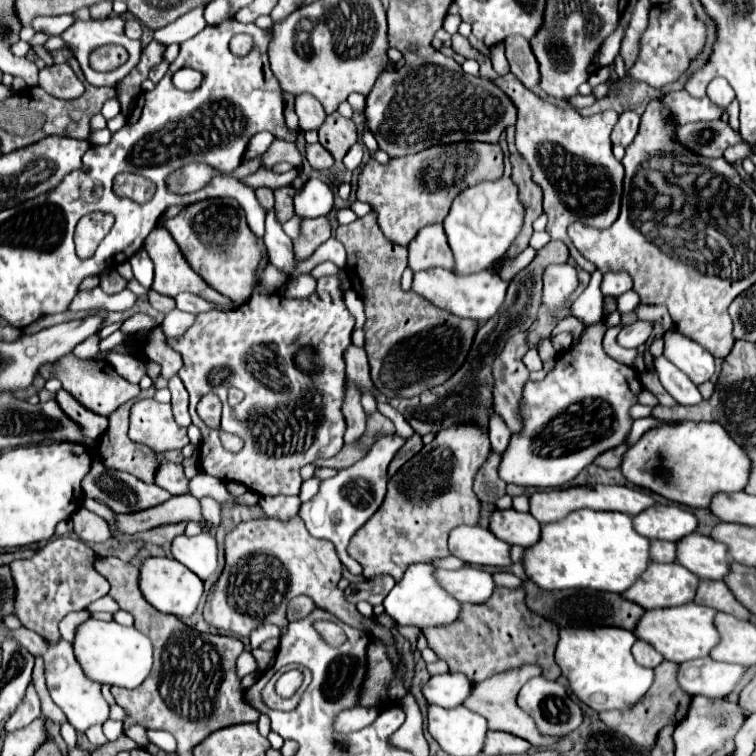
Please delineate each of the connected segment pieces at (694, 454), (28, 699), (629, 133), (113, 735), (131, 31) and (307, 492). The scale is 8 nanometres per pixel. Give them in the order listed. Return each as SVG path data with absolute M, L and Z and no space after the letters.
M674 422L650 428L624 454L620 470L634 486L690 508L706 508L718 492L744 490L750 462L718 422Z
M30 684L28 690L26 690L26 696L24 700L20 702L20 706L16 708L16 712L12 714L12 718L6 722L6 732L12 732L12 730L20 730L24 726L28 726L30 722L34 722L36 718L40 718L40 700L38 700L38 694L34 690L34 686Z
M628 110L628 112L620 114L620 118L612 130L612 144L620 144L626 148L638 132L638 124L640 124L640 116L636 112Z
M106 720L104 722L104 734L108 740L116 740L122 734L122 722L116 720Z
M128 16L128 18L126 18L126 36L132 38L132 40L138 40L140 34L142 34L142 26L140 26L140 22L138 22L136 18Z
M310 478L310 480L302 482L302 488L300 488L300 494L298 494L298 498L300 498L302 502L310 500L310 498L316 494L318 486L320 486L320 480L316 480L316 478Z

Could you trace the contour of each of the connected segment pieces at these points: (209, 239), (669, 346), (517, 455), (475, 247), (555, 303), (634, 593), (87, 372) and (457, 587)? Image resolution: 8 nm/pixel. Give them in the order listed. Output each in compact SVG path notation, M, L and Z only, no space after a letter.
M212 198L186 206L178 216L162 226L172 234L186 262L200 278L232 302L248 302L256 286L256 270L266 254L264 242L246 224L246 214L232 198Z
M668 330L664 334L664 356L680 368L694 384L710 380L714 374L714 358L698 342L680 334L678 330Z
M606 310L602 312L602 320L598 324L586 326L578 340L564 352L556 356L554 370L548 372L548 376L542 382L528 382L524 386L522 402L520 402L520 416L524 422L524 428L518 434L512 434L508 448L502 454L498 476L506 484L518 484L518 486L536 486L536 488L558 488L570 480L574 480L588 464L594 462L596 456L602 452L622 444L630 432L632 420L628 416L630 406L636 404L636 396L642 390L638 372L632 366L624 366L616 360L612 360L604 348L602 338L608 330L606 326Z
M502 176L494 182L480 182L456 196L442 226L448 244L454 252L458 274L482 272L488 264L502 258L514 242L522 222L522 206L518 200L516 184L510 176Z
M552 264L542 274L544 280L544 298L542 302L548 308L556 310L556 318L562 320L570 314L570 310L560 310L564 300L574 292L578 286L578 274L576 268L570 264Z
M650 562L648 570L622 594L624 598L638 602L644 610L670 608L692 602L696 594L698 578L684 566Z
M68 354L64 358L56 360L56 362L40 366L38 372L44 380L58 378L62 382L62 388L68 394L72 394L84 408L88 408L88 410L92 410L94 414L100 414L100 416L110 416L118 406L122 406L124 402L128 402L128 400L132 400L140 394L138 384L124 382L124 378L120 378L112 370L112 366L108 366L108 362L104 362L104 360L80 360L74 354Z
M464 566L460 570L436 570L434 578L458 602L482 604L494 592L492 576L476 566Z

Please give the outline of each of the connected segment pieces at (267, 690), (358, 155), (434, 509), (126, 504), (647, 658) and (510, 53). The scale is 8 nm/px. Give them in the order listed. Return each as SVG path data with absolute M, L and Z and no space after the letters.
M282 668L282 670L278 670L272 678L270 678L270 682L264 686L264 690L262 690L262 700L264 700L264 704L268 706L268 708L272 708L272 710L294 710L296 706L298 706L298 702L300 702L300 692L302 692L302 688L298 690L298 694L296 696L292 696L292 698L288 698L288 700L284 700L284 698L280 698L276 692L274 692L274 684L276 684L276 680L286 672L288 668Z
M354 144L354 146L348 150L348 154L344 156L344 166L346 166L348 170L358 168L358 166L360 166L360 162L362 162L362 156L364 156L362 146L360 146L360 144Z
M458 424L450 426L436 434L436 438L424 446L412 460L408 460L388 482L388 494L384 498L384 506L352 536L348 546L348 554L362 564L364 576L374 578L382 574L390 574L394 580L400 580L406 568L414 562L430 562L432 558L448 556L448 534L452 528L460 524L478 524L480 518L480 500L472 490L472 482L476 470L484 464L488 456L490 442L488 434L478 424Z
M94 460L92 470L88 472L88 476L82 482L82 488L86 492L88 498L94 498L98 502L104 502L106 506L110 506L114 512L118 514L128 514L128 512L138 512L138 510L146 510L150 506L158 506L162 502L168 500L168 492L156 484L146 484L140 478L128 474L128 472L120 472L120 470L112 470L108 466L104 466L100 460Z
M636 640L636 642L634 642L634 646L632 646L632 656L634 656L634 660L636 660L640 666L644 666L644 668L656 668L656 666L664 660L650 644L646 644L646 642L642 642L642 640Z
M510 36L504 40L504 44L506 44L506 58L510 62L510 72L526 88L536 90L540 82L540 72L530 44L522 36Z

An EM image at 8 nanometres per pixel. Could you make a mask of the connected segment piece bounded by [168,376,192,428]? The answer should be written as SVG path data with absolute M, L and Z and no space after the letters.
M170 378L168 380L168 390L172 392L172 408L174 408L174 418L178 422L178 426L188 428L192 424L190 414L188 414L188 392L184 390L184 384L180 382L180 378Z

